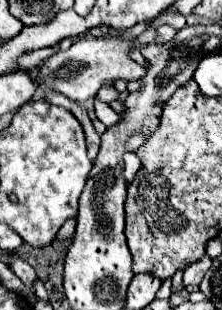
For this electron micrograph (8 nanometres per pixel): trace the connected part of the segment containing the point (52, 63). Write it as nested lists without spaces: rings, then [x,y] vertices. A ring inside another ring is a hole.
[[[147,28],[143,34],[131,40],[123,40],[121,36],[109,36],[109,38],[79,38],[73,42],[69,50],[59,50],[51,58],[47,58],[41,64],[39,78],[53,90],[65,94],[67,98],[75,102],[85,102],[93,98],[103,84],[113,84],[117,80],[139,80],[145,74],[145,66],[141,66],[137,60],[133,60],[133,52],[139,50],[139,46],[147,46],[155,42],[155,28]]]

